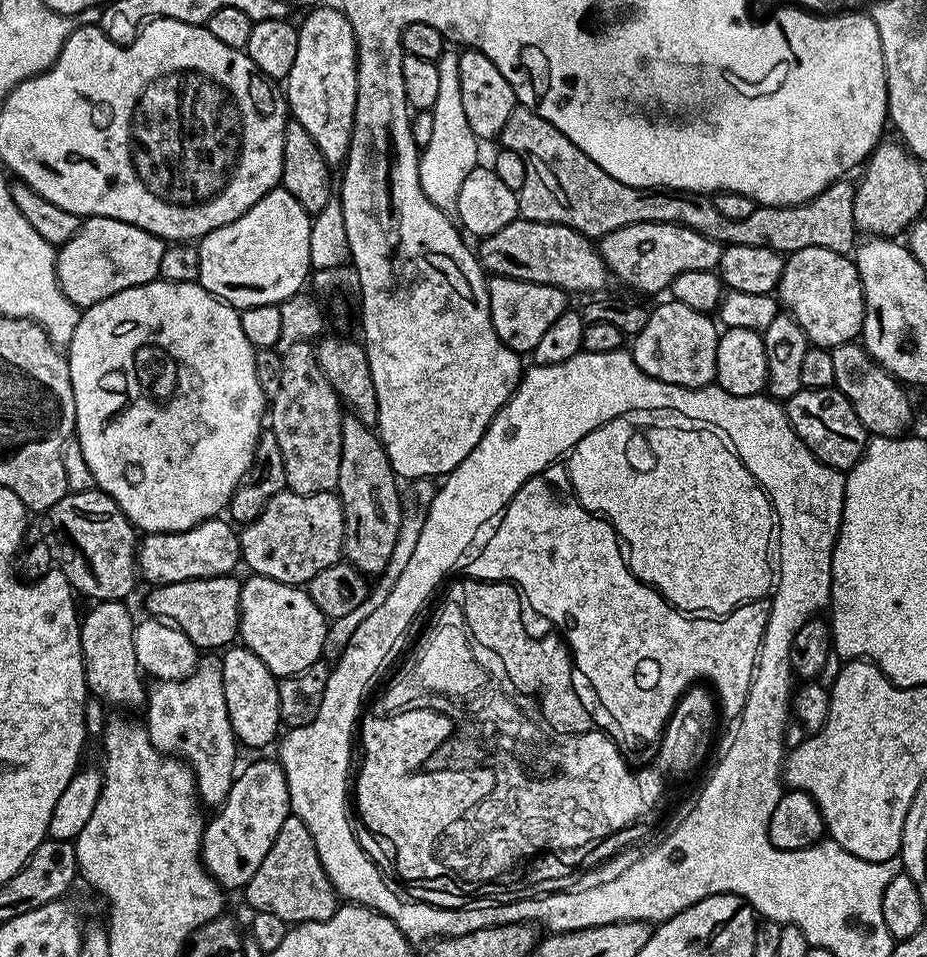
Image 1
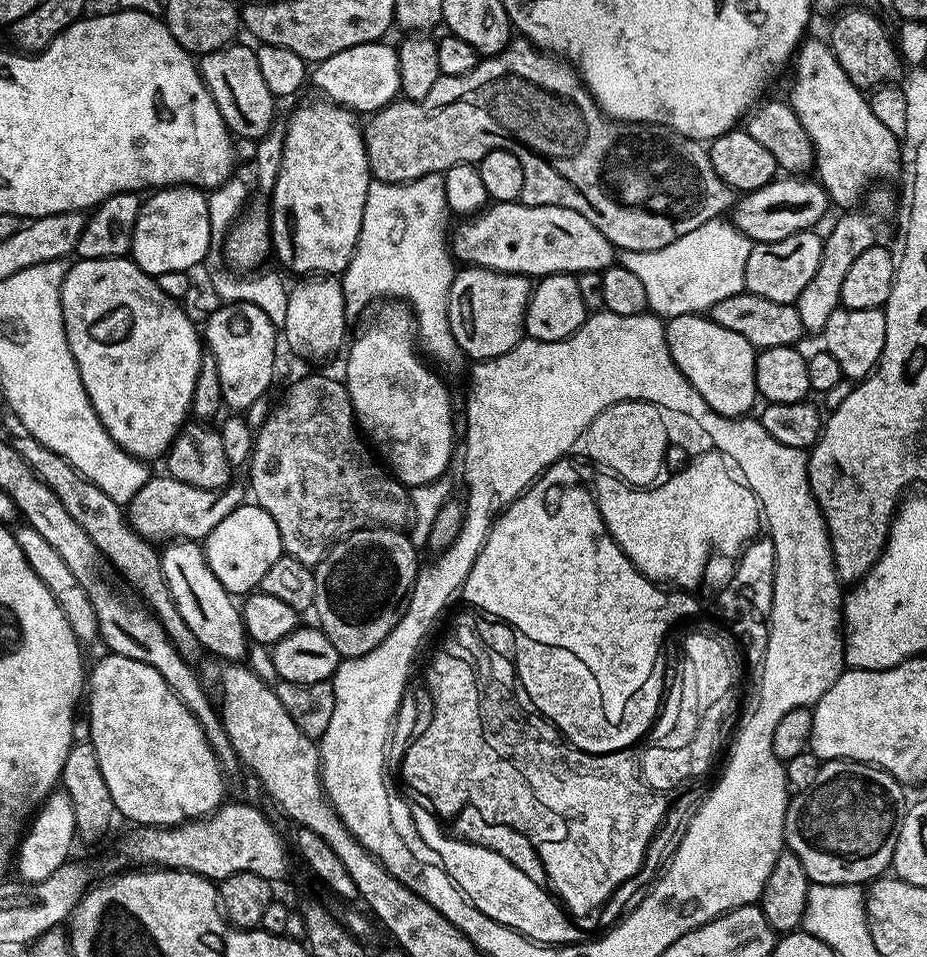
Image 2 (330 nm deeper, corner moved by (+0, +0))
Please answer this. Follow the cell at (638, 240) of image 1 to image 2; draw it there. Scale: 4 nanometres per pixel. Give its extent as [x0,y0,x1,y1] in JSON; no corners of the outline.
[730,174,830,243]

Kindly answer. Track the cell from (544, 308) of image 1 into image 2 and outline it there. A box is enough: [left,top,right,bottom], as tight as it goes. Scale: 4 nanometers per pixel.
[448,266,533,362]

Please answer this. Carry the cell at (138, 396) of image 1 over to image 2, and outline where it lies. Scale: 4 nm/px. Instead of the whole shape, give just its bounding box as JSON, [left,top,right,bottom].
[62,256,206,462]

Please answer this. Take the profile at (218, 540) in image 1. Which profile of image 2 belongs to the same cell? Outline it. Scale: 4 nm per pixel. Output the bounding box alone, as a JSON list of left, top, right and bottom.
[202,502,284,594]

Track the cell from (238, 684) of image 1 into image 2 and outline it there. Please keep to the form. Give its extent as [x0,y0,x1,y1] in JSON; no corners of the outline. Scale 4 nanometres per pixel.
[160,540,250,662]

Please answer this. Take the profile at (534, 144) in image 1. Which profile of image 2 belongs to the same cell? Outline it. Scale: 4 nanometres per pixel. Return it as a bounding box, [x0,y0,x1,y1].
[363,38,734,252]

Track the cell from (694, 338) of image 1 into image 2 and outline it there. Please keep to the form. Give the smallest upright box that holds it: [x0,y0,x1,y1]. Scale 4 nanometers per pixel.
[664,315,756,416]

